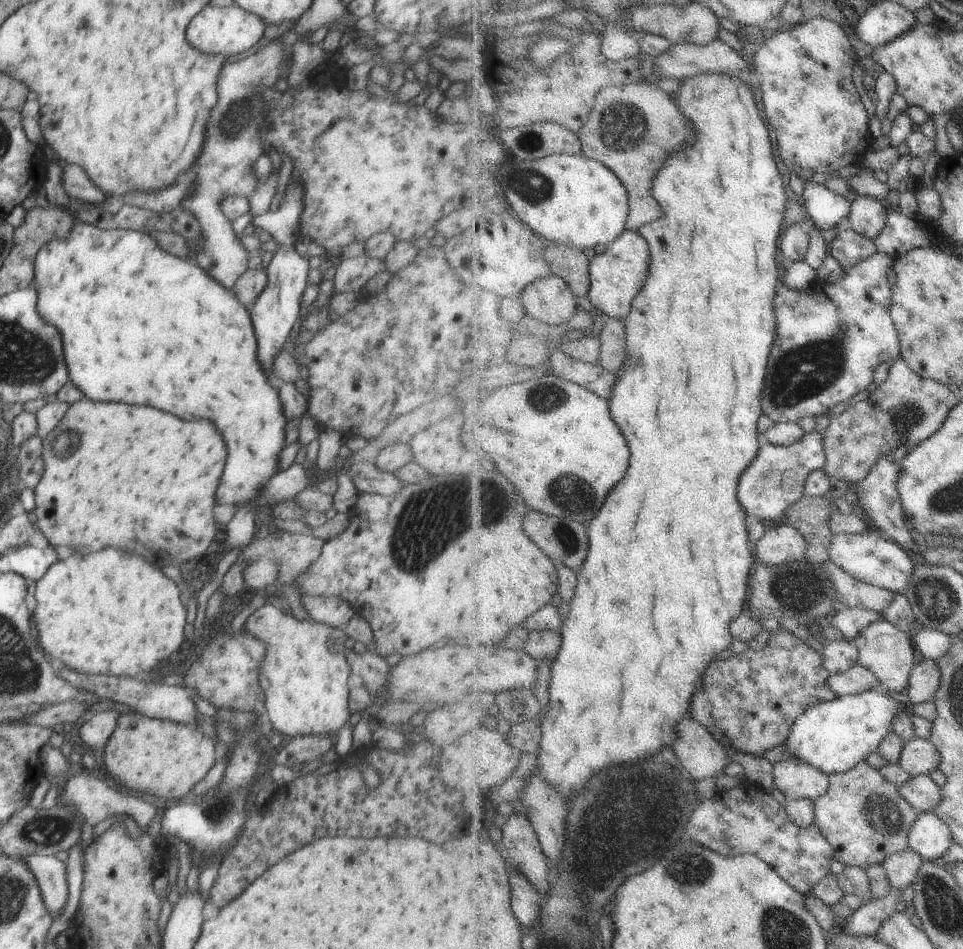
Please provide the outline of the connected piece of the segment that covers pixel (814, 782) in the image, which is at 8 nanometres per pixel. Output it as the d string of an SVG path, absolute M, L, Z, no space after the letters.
M785 758L776 765L775 775L777 788L791 801L800 799L812 799L824 796L830 788L831 776L822 772L819 768L809 765L800 759Z

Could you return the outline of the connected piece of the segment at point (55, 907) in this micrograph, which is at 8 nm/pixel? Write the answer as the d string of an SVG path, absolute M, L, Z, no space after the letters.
M32 855L22 860L34 873L51 917L58 918L64 912L68 902L67 865L54 856Z

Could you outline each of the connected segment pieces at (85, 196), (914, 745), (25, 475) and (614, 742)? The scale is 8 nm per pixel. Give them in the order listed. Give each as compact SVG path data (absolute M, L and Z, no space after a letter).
M68 163L62 168L62 186L71 200L102 204L105 194L90 180L80 166Z
M914 737L907 743L900 764L915 777L929 775L939 768L941 752L930 740Z
M37 434L21 444L17 460L20 464L20 482L24 487L35 490L42 480L45 465L42 460L42 439Z
M704 73L688 77L681 81L679 92L675 95L682 104L684 112L694 120L698 128L698 140L682 152L674 152L670 160L666 160L666 168L654 180L654 196L658 196L664 216L652 224L642 228L642 236L650 240L654 248L654 268L650 270L650 284L638 296L638 304L634 304L634 312L624 320L627 324L628 346L627 359L617 374L613 395L614 420L622 424L630 446L634 448L634 460L630 462L630 472L618 488L614 488L614 496L602 508L598 520L594 520L590 528L592 550L588 562L580 574L578 594L572 604L570 620L564 628L564 646L560 658L554 666L554 682L552 682L552 710L544 722L544 752L540 766L548 774L548 780L562 788L566 796L576 794L594 774L602 772L606 766L614 762L630 762L640 756L654 756L664 746L672 744L676 736L676 724L688 714L690 702L696 690L702 686L702 676L714 656L718 652L728 650L736 642L730 632L730 624L747 611L750 597L752 566L759 563L750 546L750 530L748 516L738 500L738 486L742 474L750 468L754 458L760 452L760 418L765 414L762 408L762 392L769 376L769 362L773 351L774 340L778 336L779 320L776 318L774 300L779 290L780 266L778 266L778 238L782 232L782 224L786 220L788 206L788 190L784 186L784 176L774 158L774 146L770 142L770 130L762 118L762 110L758 108L754 88L747 83L745 76L731 74Z

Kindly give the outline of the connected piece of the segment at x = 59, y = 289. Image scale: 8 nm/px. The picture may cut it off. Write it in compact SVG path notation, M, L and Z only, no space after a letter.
M74 215L73 227L70 232L61 239L52 239L36 253L34 259L34 278L32 286L37 292L37 313L44 322L54 325L61 336L65 363L68 369L69 379L82 391L84 397L100 402L128 402L138 404L150 402L152 406L170 412L182 420L194 420L194 418L208 418L216 424L216 428L222 432L224 442L228 446L228 464L222 474L222 482L218 488L218 500L220 504L237 504L242 507L249 503L261 489L261 486L279 471L278 455L284 448L284 431L288 427L288 421L283 415L283 408L278 398L278 385L274 379L264 376L256 350L257 338L254 336L255 328L248 309L238 300L234 291L224 288L217 280L214 280L205 270L200 268L196 260L190 258L176 258L168 252L164 252L157 240L150 233L128 229L100 229L99 227L84 223Z

